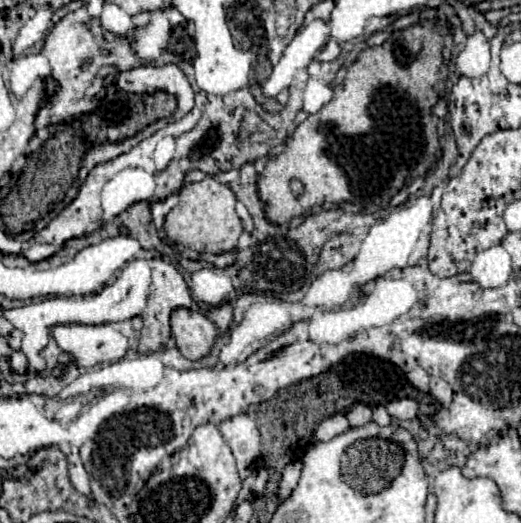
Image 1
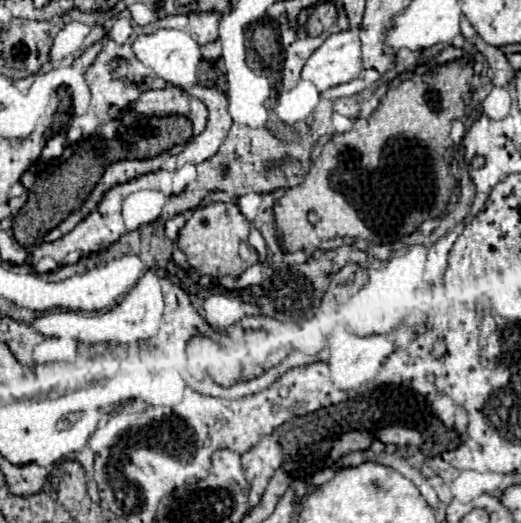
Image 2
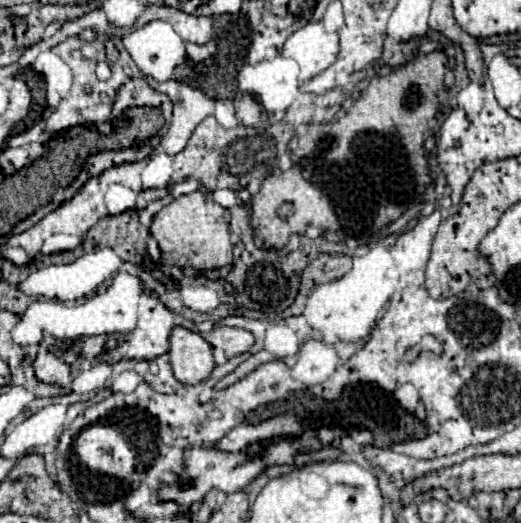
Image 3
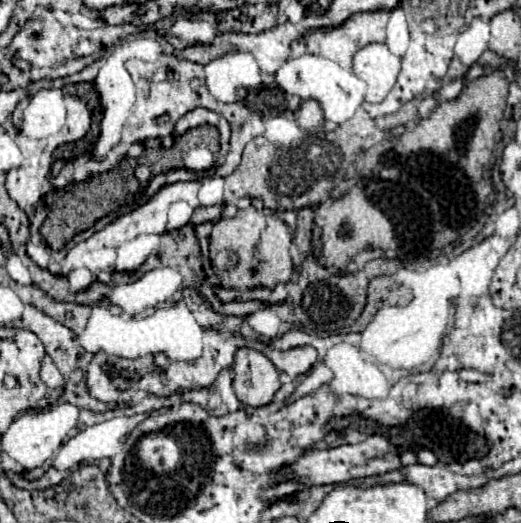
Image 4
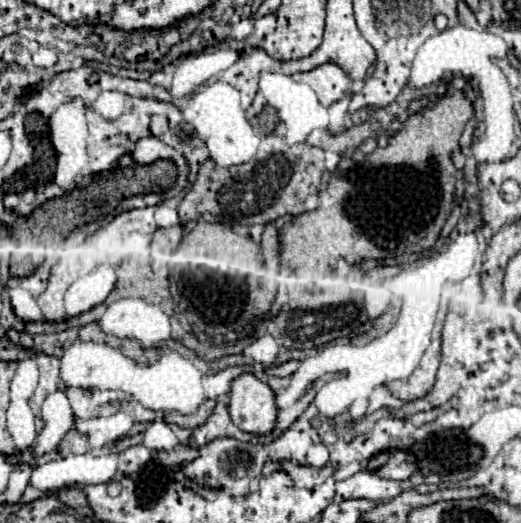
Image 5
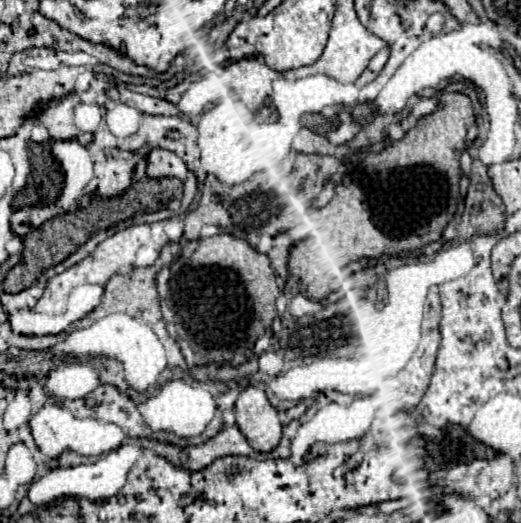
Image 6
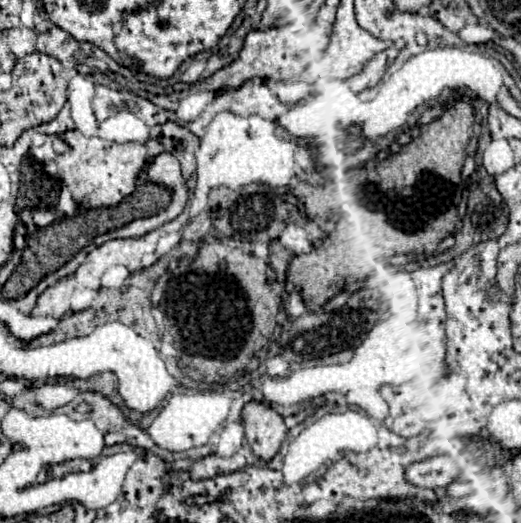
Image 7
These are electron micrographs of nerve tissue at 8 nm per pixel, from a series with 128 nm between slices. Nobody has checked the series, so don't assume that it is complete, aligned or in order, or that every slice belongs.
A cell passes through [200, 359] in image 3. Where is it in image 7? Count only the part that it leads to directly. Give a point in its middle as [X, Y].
[267, 431]

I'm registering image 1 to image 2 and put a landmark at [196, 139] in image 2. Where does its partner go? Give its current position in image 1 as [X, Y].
[175, 124]

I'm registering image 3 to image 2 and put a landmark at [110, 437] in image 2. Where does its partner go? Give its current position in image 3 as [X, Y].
[71, 423]

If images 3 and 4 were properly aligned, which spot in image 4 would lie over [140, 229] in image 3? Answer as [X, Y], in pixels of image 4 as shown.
[200, 238]

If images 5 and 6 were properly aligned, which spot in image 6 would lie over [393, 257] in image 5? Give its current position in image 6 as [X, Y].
[395, 251]

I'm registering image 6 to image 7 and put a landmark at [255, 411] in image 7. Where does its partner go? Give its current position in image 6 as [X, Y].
[256, 412]

